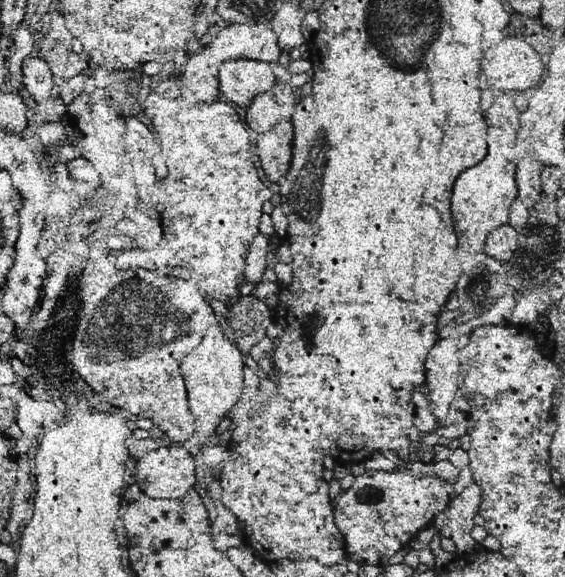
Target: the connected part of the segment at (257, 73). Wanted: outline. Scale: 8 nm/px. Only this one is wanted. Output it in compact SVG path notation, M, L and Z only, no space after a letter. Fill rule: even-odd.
M230 59L220 65L220 93L234 105L248 105L258 93L274 87L270 63L256 59Z

